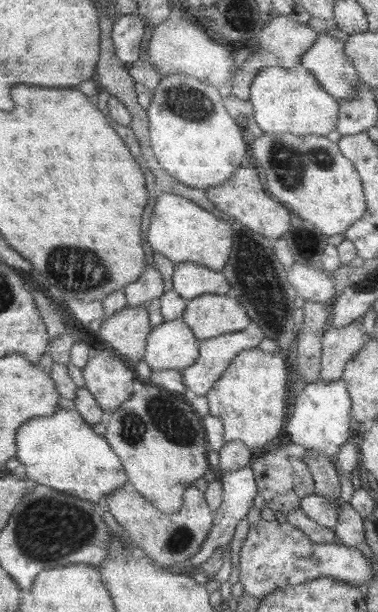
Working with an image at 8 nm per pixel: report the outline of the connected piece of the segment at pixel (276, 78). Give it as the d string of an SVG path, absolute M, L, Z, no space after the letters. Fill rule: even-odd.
M301 64L294 68L261 67L250 86L254 118L264 133L328 136L337 127L339 102Z

